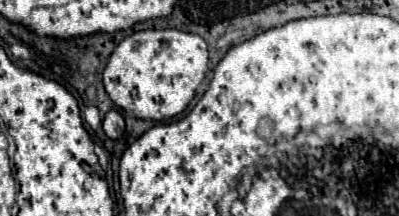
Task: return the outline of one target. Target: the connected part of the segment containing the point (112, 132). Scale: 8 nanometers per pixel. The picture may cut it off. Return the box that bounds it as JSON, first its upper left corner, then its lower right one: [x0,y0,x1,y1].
[102,109,124,139]

